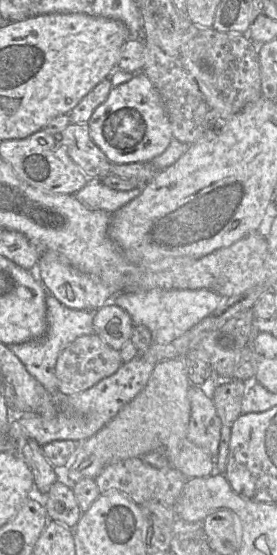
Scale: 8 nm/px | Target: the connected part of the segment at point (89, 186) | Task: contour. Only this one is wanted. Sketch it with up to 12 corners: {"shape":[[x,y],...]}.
{"shape":[[100,179],[74,195],[89,209],[113,214],[138,197],[142,187],[118,191]]}

